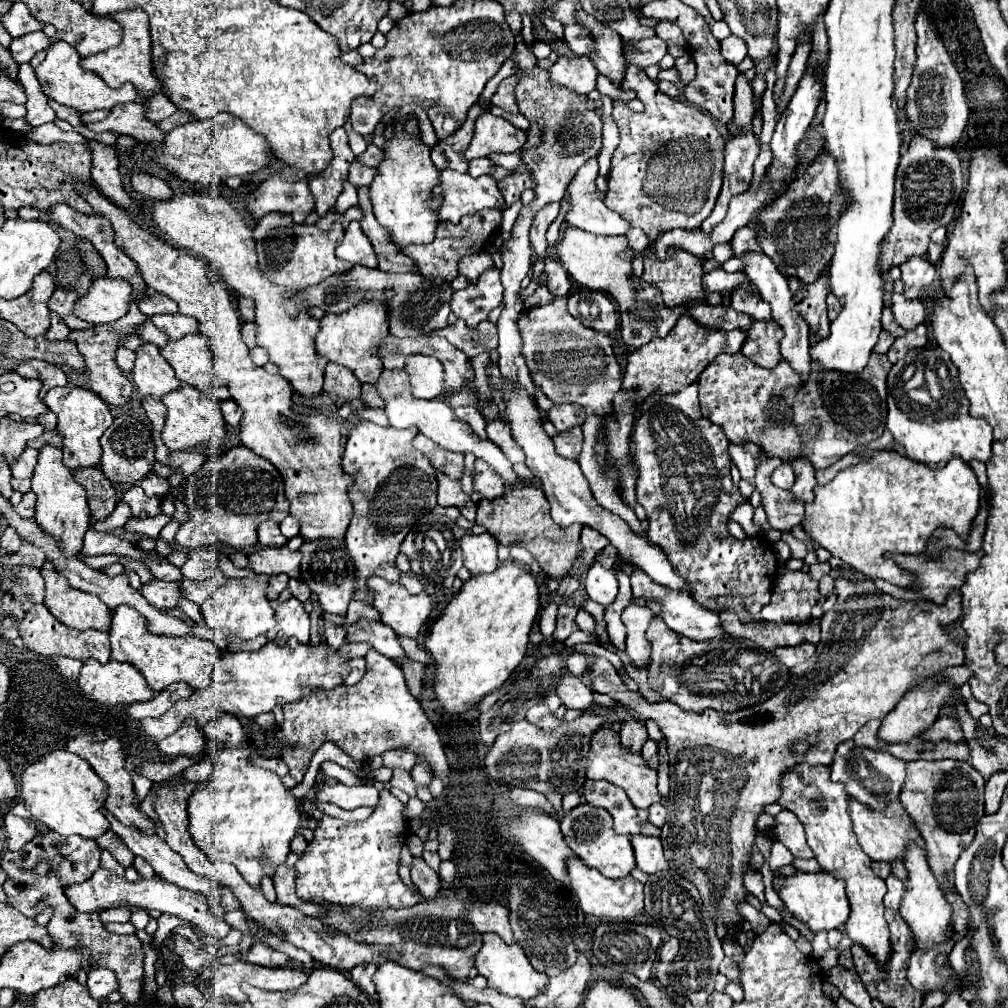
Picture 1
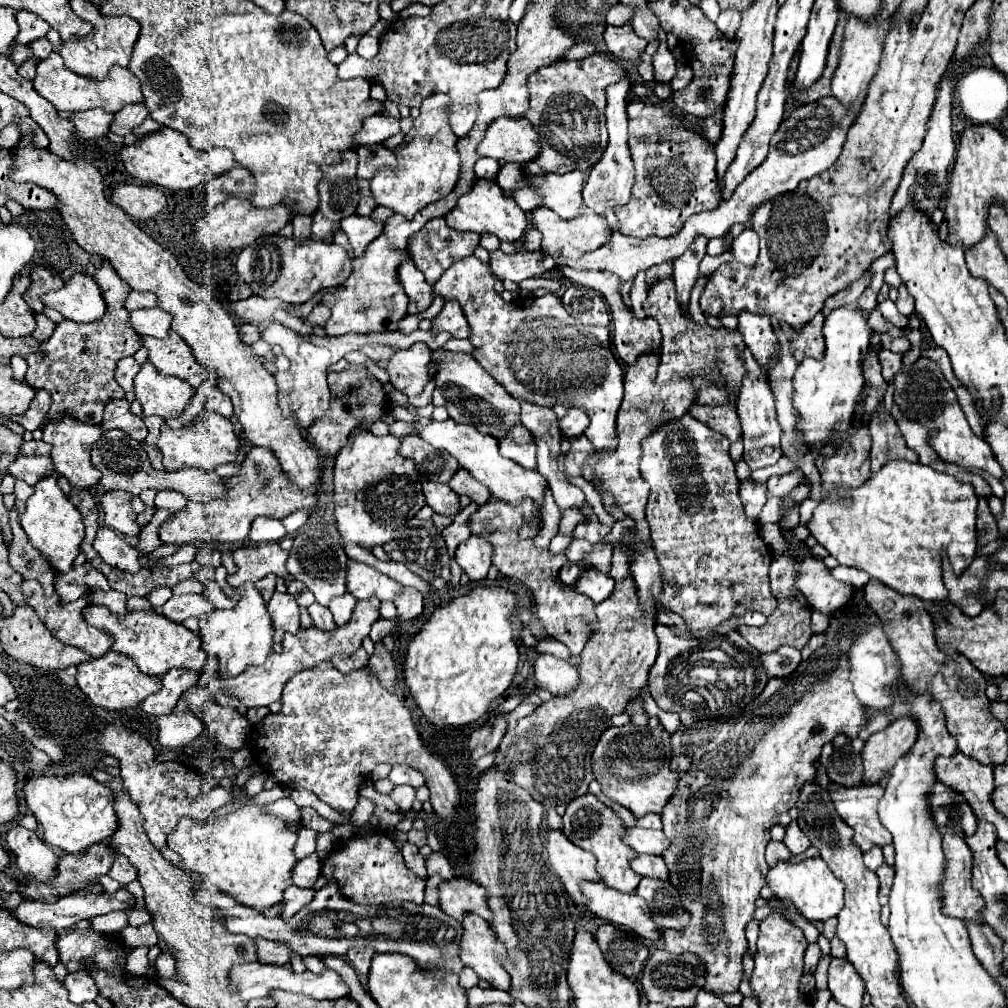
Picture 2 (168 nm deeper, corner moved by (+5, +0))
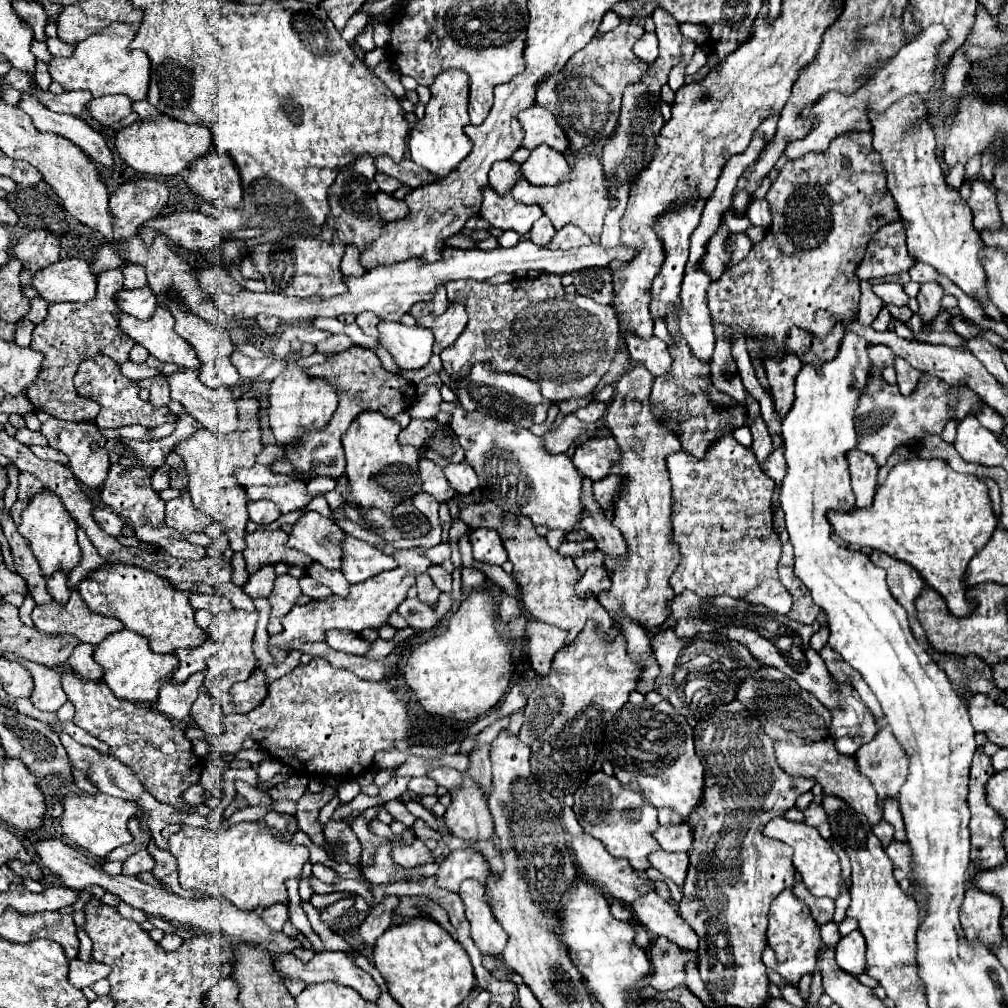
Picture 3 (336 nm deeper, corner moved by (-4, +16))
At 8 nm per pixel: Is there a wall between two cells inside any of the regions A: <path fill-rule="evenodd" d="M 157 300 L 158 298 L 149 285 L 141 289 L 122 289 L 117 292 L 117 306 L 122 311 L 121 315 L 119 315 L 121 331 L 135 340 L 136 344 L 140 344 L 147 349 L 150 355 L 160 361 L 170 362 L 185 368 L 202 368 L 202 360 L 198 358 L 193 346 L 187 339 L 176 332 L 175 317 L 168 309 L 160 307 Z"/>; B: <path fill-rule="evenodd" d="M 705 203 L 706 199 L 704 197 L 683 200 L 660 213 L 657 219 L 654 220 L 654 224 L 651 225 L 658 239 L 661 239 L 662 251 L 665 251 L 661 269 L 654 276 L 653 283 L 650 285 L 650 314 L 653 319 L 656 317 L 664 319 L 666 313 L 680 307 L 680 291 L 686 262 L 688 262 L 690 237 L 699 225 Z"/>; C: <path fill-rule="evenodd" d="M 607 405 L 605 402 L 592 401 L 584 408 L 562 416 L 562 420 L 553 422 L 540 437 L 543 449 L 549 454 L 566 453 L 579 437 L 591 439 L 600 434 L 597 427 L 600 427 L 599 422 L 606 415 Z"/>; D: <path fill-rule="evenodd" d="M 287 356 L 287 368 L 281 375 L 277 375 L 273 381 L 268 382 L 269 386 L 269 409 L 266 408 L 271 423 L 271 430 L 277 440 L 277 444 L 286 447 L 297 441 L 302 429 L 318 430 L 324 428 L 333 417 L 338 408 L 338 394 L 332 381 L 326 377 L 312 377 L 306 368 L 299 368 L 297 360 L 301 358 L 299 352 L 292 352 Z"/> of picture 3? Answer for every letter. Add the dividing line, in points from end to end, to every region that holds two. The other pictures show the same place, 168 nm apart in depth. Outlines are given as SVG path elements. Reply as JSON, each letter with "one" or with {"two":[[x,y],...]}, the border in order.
{"A":{"two":[[158,305],[147,319],[139,319],[128,313],[122,313]]},"B":"one","C":{"two":[[574,412],[583,421],[598,423]]},"D":"one"}

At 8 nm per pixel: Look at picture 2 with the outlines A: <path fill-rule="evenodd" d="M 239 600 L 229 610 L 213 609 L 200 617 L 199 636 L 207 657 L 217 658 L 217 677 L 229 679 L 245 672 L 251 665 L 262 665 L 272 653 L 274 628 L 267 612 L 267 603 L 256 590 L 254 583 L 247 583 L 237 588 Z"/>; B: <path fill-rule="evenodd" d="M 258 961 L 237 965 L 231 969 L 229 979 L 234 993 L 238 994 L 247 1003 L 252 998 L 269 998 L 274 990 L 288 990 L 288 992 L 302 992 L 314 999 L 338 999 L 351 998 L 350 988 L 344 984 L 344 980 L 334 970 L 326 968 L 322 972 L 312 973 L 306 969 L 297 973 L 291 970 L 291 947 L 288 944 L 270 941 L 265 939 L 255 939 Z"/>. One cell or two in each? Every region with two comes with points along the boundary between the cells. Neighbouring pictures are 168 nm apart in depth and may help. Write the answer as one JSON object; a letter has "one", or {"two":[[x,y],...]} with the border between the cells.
{"A":"one","B":{"two":[[258,961],[273,963],[288,965]]}}

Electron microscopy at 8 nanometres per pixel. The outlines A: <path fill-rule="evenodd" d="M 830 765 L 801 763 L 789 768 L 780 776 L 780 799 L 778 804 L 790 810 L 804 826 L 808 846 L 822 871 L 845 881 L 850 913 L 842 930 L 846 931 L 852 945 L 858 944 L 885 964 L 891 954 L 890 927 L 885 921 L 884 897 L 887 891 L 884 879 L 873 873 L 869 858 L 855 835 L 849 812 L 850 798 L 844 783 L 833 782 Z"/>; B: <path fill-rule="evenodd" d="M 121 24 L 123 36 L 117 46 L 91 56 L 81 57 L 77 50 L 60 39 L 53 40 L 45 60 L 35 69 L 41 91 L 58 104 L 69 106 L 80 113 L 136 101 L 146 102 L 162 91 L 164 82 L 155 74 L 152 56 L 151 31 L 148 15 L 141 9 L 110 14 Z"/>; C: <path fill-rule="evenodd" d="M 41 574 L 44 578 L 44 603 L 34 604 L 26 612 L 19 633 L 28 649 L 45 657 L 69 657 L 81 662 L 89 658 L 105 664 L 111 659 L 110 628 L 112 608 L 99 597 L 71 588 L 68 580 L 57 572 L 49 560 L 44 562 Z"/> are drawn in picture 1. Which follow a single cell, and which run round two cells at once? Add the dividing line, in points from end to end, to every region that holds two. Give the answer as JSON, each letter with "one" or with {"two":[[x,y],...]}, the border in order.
{"A":"one","B":{"two":[[82,57],[80,64],[94,71],[108,85],[117,88],[129,82],[141,98]]},"C":{"two":[[44,602],[44,605],[64,625],[78,630],[92,627],[109,631]]}}

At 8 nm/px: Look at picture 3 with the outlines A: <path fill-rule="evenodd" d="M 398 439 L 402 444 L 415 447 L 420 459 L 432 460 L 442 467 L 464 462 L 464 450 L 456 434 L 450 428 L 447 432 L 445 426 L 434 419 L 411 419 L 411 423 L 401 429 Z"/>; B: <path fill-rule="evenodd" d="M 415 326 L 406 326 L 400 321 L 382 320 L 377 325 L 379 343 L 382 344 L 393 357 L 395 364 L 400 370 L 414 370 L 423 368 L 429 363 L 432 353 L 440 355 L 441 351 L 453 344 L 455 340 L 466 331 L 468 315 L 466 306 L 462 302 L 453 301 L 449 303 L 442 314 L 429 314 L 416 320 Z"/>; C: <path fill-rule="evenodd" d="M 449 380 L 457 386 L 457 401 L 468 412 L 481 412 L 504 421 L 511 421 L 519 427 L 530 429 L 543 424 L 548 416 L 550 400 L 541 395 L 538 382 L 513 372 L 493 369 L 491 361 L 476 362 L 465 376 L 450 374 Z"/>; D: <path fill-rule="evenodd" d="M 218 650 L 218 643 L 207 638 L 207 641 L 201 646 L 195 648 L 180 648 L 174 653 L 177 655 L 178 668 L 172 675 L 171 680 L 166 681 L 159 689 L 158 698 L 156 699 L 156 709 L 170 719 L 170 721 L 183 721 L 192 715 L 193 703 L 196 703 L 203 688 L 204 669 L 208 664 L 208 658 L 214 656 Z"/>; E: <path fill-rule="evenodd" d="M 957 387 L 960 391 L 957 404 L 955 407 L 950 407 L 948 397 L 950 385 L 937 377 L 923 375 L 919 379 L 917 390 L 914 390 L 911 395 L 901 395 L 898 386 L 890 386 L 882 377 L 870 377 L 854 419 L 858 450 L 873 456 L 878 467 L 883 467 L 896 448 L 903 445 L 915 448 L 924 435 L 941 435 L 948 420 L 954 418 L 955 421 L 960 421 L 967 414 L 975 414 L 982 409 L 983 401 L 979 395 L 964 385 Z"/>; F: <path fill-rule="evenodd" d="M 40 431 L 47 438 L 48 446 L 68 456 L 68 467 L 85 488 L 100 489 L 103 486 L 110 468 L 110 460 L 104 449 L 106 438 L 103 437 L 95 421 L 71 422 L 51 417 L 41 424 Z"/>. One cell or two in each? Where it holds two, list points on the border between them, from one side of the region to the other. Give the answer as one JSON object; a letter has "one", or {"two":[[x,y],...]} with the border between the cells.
{"A":"one","B":{"two":[[416,324],[426,327],[432,333],[432,352]]},"C":"one","D":{"two":[[203,671],[191,674],[182,683],[175,683],[171,680]]},"E":"one","F":"one"}

